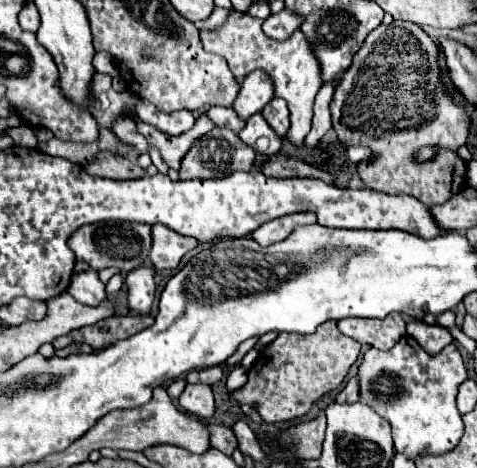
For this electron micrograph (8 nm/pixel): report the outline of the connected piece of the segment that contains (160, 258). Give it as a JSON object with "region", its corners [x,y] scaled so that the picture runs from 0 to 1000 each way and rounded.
{"region":[[[321,481],[321,528],[317,528],[317,562],[325,575],[371,575],[384,545],[413,528],[413,511],[379,506],[363,498],[346,481]]]}

